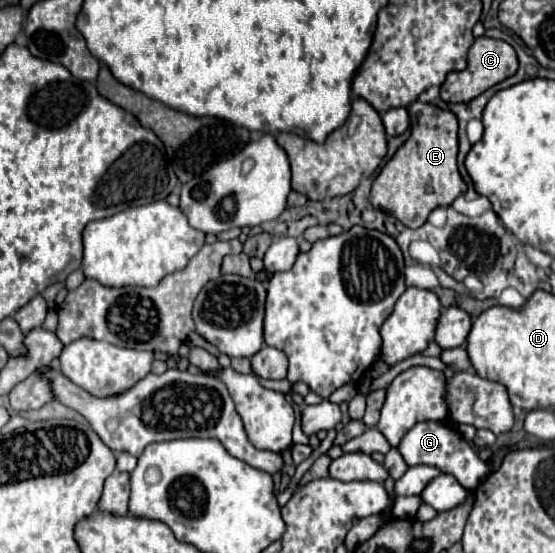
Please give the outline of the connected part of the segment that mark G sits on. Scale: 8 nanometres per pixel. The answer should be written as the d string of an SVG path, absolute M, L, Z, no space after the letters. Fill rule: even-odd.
M418 422L418 424L402 438L402 442L400 442L400 446L398 446L398 452L402 454L402 458L404 458L404 462L406 462L408 466L418 466L418 464L434 466L434 468L438 468L440 472L448 472L448 474L456 476L456 480L458 480L462 486L470 488L470 490L474 490L474 488L478 486L478 482L488 474L486 462L482 462L482 460L478 458L478 454L476 454L474 448L464 440L464 436L462 436L458 430L454 430L454 428L450 428L450 426L442 424L442 422Z

